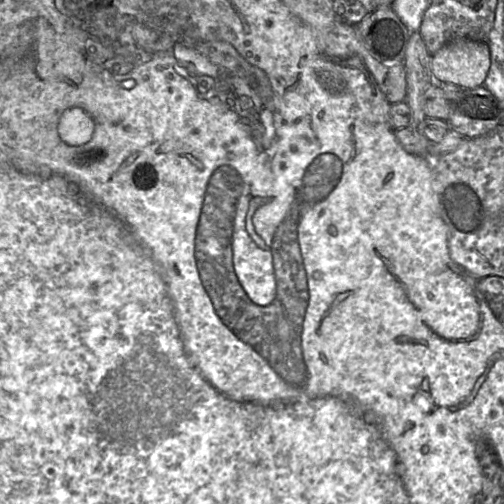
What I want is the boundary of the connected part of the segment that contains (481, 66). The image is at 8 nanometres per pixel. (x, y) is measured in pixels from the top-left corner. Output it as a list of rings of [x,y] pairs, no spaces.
[[[456,38],[432,56],[431,71],[433,78],[441,83],[472,89],[483,85],[490,65],[486,42]]]

